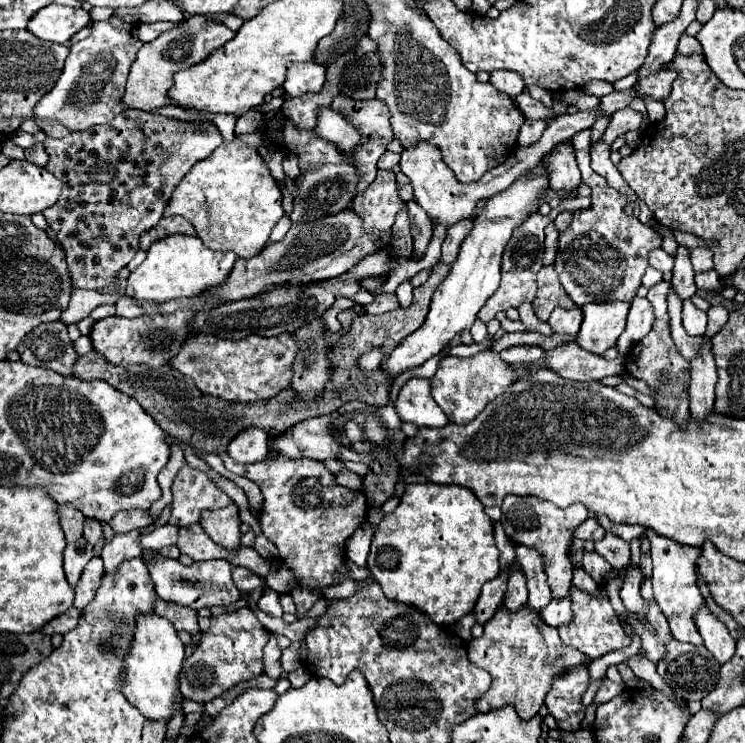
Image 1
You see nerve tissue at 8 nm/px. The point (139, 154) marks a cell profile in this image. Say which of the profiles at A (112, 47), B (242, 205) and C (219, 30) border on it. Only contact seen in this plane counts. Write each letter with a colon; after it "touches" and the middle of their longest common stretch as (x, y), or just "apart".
A: touches (102, 123)
B: touches (186, 174)
C: touches (140, 109)

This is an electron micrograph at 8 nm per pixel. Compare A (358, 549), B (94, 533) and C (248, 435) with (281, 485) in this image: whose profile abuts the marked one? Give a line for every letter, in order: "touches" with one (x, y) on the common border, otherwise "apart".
A: touches (348, 538)
B: apart
C: touches (241, 462)

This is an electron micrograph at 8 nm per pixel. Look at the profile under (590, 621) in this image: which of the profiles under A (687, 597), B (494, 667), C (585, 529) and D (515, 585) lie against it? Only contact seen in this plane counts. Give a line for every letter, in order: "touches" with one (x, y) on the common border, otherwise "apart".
A: apart
B: touches (571, 646)
C: apart
D: apart

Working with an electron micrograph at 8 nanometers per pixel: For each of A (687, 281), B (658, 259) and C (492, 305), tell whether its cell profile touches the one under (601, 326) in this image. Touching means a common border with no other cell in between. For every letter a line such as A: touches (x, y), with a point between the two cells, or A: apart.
A: apart
B: apart
C: apart

